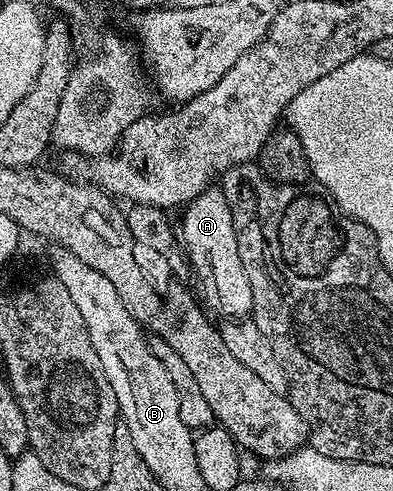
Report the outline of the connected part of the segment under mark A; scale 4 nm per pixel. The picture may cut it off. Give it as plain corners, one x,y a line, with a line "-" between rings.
208,186
206,191
200,193
196,199
182,208
183,233
181,229
181,246
186,252
187,262
194,278
199,278
203,286
203,295
207,298
206,306
219,315
227,315
228,320
239,321
251,315
253,305
253,289
249,285
249,277
245,273
245,265
241,265
241,253
237,253
237,233
233,229
233,213
229,209
229,201
225,193
218,186

